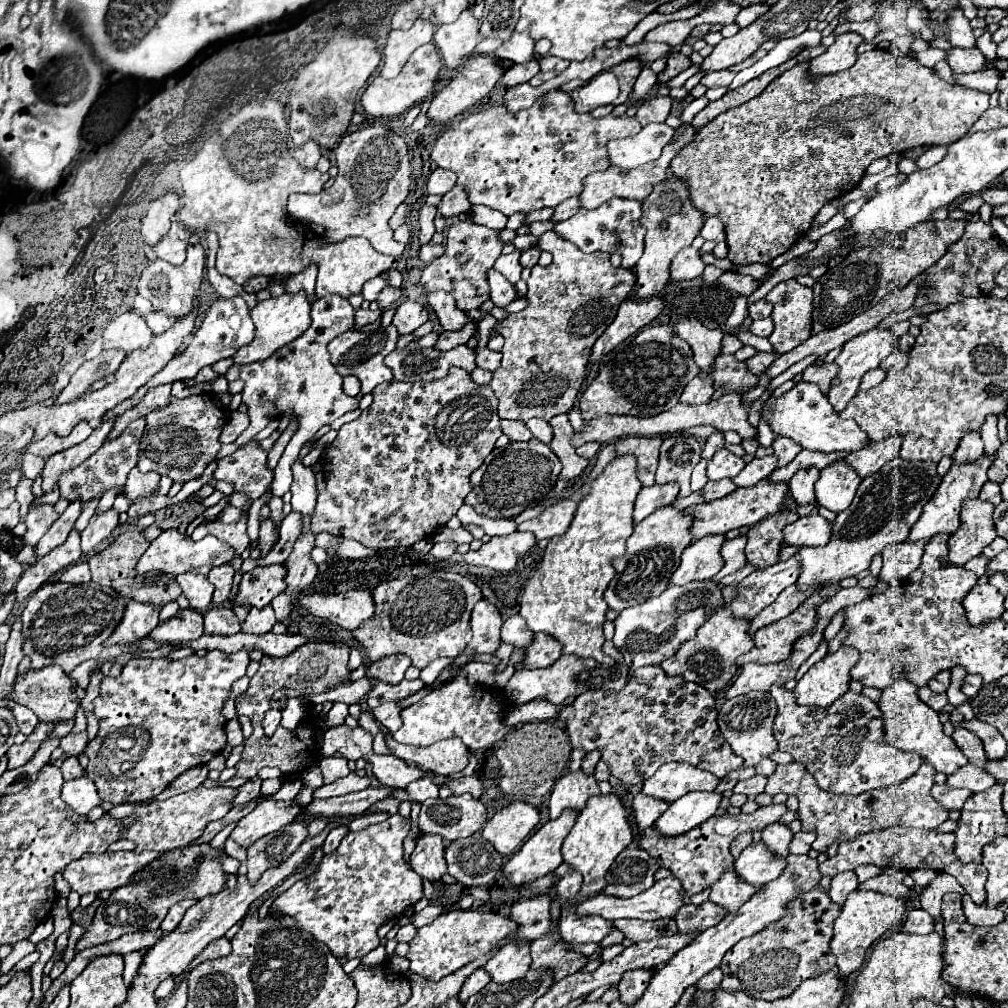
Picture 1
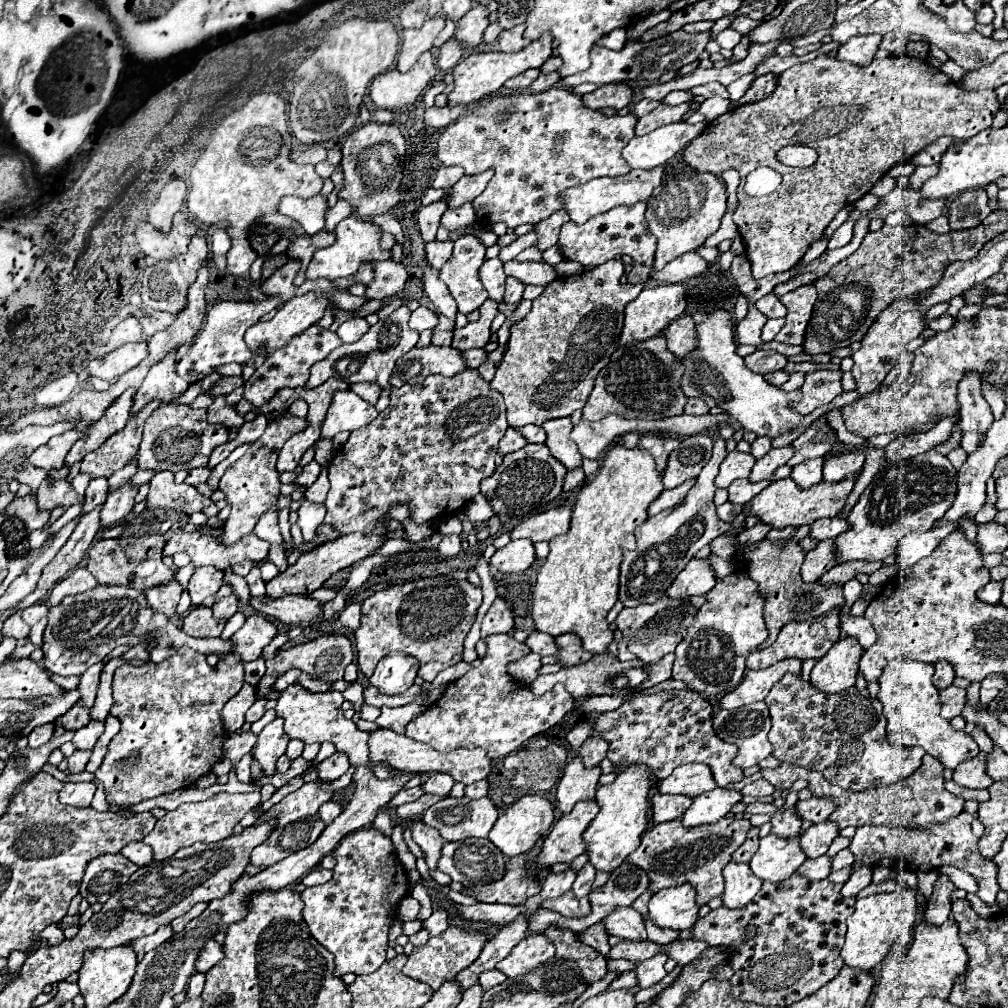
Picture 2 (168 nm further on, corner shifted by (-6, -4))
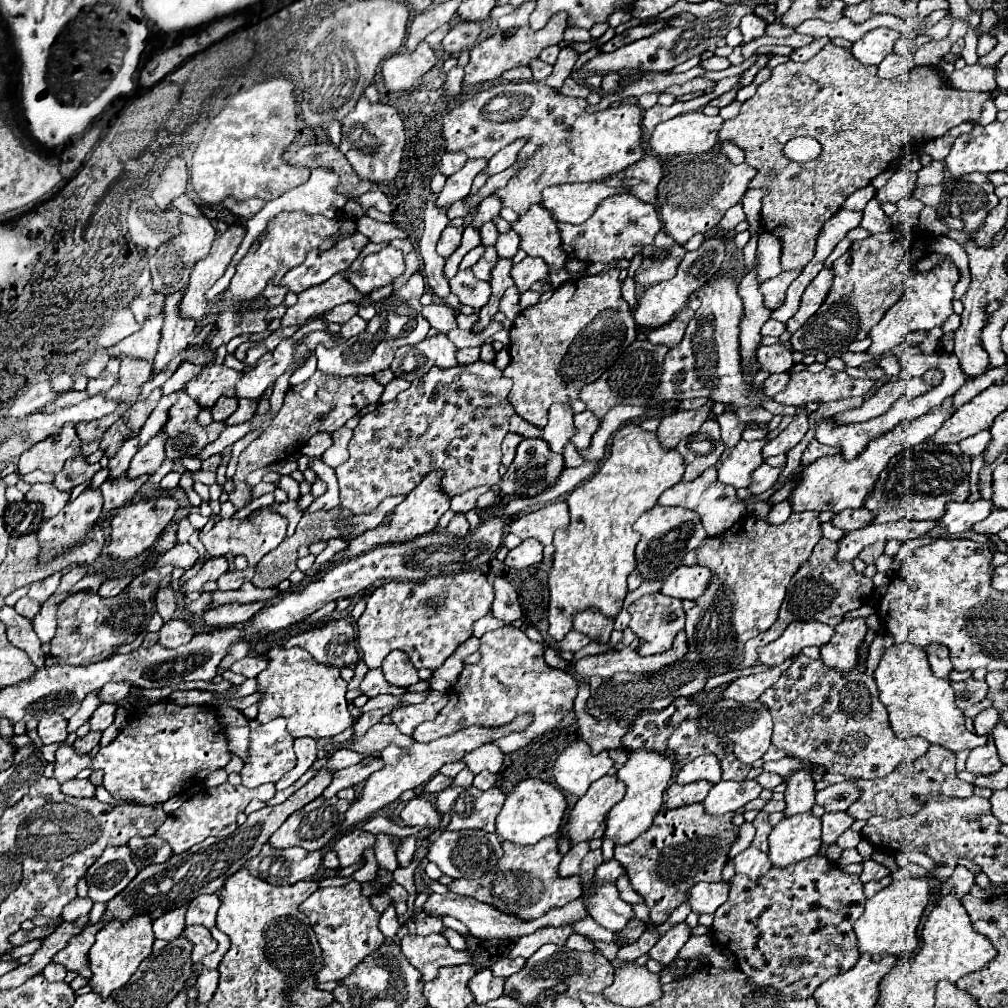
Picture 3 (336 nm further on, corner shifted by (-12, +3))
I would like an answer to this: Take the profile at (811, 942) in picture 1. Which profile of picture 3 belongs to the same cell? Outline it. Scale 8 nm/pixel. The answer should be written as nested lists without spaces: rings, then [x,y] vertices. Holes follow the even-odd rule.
[[[814,855],[806,861],[798,861],[798,865],[788,865],[786,869],[772,867],[758,881],[744,875],[734,875],[730,879],[728,901],[714,913],[711,932],[719,944],[736,957],[738,969],[754,985],[774,987],[786,997],[806,999],[826,979],[856,965],[860,953],[852,925],[864,913],[864,903],[866,895],[858,875],[848,875],[840,871],[838,865],[830,865],[826,857]]]

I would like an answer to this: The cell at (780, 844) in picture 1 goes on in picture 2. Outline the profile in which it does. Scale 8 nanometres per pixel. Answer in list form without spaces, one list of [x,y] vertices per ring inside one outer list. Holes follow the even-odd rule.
[[[786,810],[786,812],[780,812],[776,816],[772,816],[770,820],[772,824],[772,834],[780,836],[780,838],[798,838],[800,836],[800,824],[802,820],[798,818],[798,814],[794,810]]]

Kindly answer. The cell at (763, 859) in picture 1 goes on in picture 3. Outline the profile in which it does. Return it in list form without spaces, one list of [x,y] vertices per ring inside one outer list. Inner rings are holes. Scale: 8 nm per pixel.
[[[812,813],[784,817],[770,833],[770,861],[788,867],[816,855],[822,847],[820,819]]]

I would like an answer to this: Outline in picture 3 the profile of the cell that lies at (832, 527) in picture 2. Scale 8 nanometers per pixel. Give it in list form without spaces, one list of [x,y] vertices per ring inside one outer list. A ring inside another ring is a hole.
[[[866,507],[860,509],[846,509],[842,513],[838,513],[832,519],[834,527],[840,527],[844,531],[854,531],[854,529],[862,529],[866,525],[870,525],[874,521],[874,513],[870,513]]]

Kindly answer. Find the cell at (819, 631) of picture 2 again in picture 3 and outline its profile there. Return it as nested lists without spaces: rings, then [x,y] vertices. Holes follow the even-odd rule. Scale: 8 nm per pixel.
[[[790,623],[786,627],[786,631],[772,643],[764,645],[758,653],[760,653],[760,663],[774,667],[784,663],[790,657],[796,657],[804,647],[810,645],[824,645],[832,639],[834,629],[830,625],[822,625],[822,623]]]

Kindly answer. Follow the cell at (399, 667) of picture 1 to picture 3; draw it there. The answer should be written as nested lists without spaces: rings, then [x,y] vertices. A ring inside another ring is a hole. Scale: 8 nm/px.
[[[392,651],[382,663],[382,671],[386,681],[398,687],[410,687],[420,681],[418,671],[414,669],[410,657],[402,651]]]

